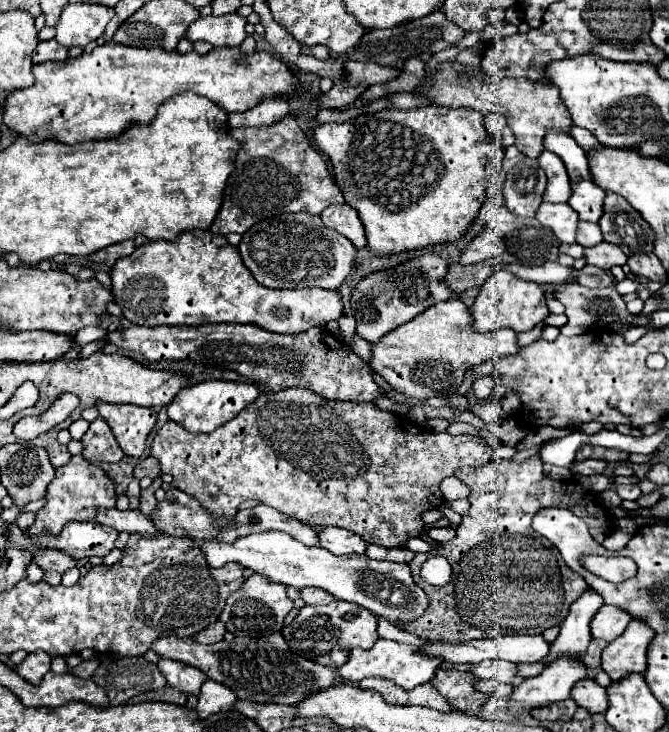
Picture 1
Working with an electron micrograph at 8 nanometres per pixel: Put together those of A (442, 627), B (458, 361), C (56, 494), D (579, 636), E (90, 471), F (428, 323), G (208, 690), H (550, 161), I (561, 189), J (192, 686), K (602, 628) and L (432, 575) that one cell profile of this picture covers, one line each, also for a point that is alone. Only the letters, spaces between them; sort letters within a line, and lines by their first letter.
A
B F
C E
D
G
H I
J
K
L

